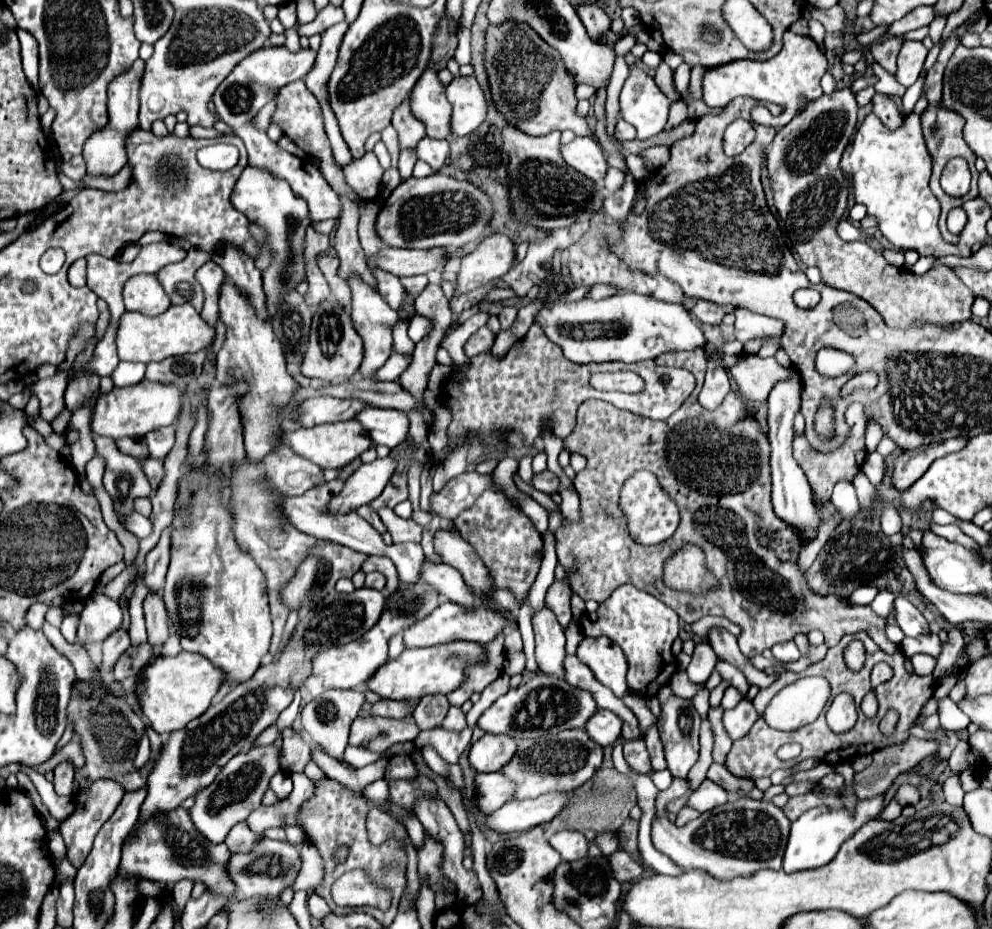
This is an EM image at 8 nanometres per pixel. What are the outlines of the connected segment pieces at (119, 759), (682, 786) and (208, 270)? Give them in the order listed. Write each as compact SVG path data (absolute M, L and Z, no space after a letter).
M73 687L71 703L69 703L69 721L75 723L75 735L81 739L81 747L85 753L85 767L75 773L75 783L77 787L85 789L89 783L105 777L105 779L115 779L125 787L125 791L135 791L145 787L147 775L153 767L153 761L149 761L143 769L133 767L133 757L137 751L137 745L145 733L145 721L139 717L133 707L119 697L101 693L99 699L83 699L77 689Z
M675 777L673 783L671 783L671 787L669 787L667 791L659 791L659 799L656 799L657 815L665 815L674 823L676 820L676 814L665 813L667 801L673 801L674 799L685 795L687 791L689 791L689 783L687 783L685 779L677 779L677 777Z
M207 261L203 267L197 269L195 279L199 281L199 285L203 287L203 293L205 293L205 305L203 305L201 315L205 321L215 325L215 319L219 315L219 289L227 277L215 261Z

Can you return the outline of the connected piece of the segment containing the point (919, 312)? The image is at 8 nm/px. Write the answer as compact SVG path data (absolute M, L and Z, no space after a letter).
M841 89L831 95L821 95L819 99L811 101L799 115L795 115L795 119L791 119L775 135L771 149L767 151L773 203L779 213L779 219L783 221L783 229L791 241L793 253L797 253L799 259L807 267L817 267L821 271L823 283L827 283L829 287L849 291L849 293L869 301L891 327L907 327L911 323L923 323L923 321L937 323L937 325L939 323L949 325L953 321L969 319L975 295L971 291L967 291L967 287L961 283L961 279L957 279L957 275L951 267L937 265L923 275L905 273L905 269L887 263L883 259L883 255L875 253L865 243L847 243L837 235L837 225L847 211L847 199L849 199L849 179L839 169L839 161L855 133L857 111L859 111L859 107L855 103L851 89Z

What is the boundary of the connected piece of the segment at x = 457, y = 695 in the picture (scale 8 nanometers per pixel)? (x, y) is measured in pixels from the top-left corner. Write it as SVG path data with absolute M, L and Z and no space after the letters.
M499 635L493 643L485 645L485 651L487 651L487 661L469 667L467 669L467 681L457 691L447 695L451 705L461 707L473 693L481 693L491 681L495 681L501 675L503 659L505 659L503 637Z

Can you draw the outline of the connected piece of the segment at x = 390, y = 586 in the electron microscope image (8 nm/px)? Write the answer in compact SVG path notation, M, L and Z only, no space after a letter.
M367 555L365 563L361 565L361 571L363 573L371 573L371 571L379 571L387 577L385 588L392 593L393 589L399 585L399 579L397 579L397 571L391 563L389 557L383 557L383 555Z

